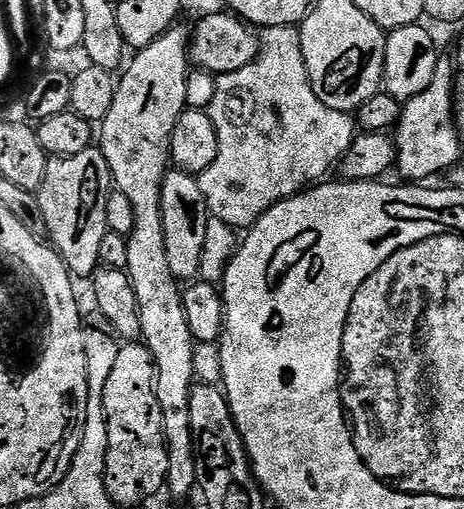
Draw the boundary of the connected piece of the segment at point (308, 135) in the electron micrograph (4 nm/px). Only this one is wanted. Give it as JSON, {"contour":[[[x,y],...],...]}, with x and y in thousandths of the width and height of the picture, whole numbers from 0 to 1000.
{"contour":[[[640,51],[571,55],[560,69],[556,110],[534,128],[526,128],[526,136],[509,136],[489,147],[472,147],[468,149],[468,157],[466,191],[457,191],[457,206],[448,214],[448,224],[461,242],[463,253],[470,257],[470,299],[466,301],[466,316],[457,316],[457,324],[448,324],[448,332],[435,338],[431,346],[438,387],[455,424],[474,428],[491,444],[506,450],[537,450],[545,446],[550,434],[563,422],[578,411],[586,411],[586,403],[595,403],[614,391],[625,391],[634,383],[640,383],[642,377],[657,375],[670,363],[700,354],[709,346],[703,342],[718,328],[722,334],[735,322],[737,310],[746,306],[750,293],[761,285],[767,263],[767,242],[748,220],[707,214],[707,206],[698,206],[698,198],[690,198],[690,191],[681,191],[681,175],[672,175],[672,159],[664,151],[664,136],[655,128],[651,65]]]}

